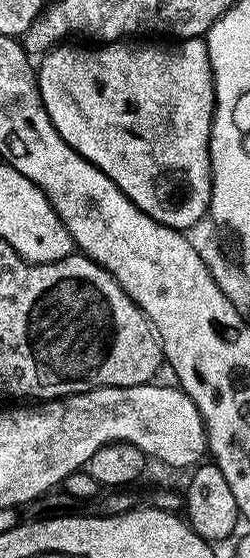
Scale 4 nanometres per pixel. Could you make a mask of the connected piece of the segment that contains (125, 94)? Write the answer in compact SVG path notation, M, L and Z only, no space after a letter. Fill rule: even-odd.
M202 37L178 39L170 43L174 45L149 45L146 41L149 40L119 39L94 47L98 49L85 49L82 45L71 49L70 44L59 43L39 60L43 60L42 62L37 62L38 93L56 131L64 139L64 143L68 143L68 147L72 147L85 161L104 171L104 175L108 175L108 179L112 179L112 183L116 183L116 187L124 191L127 199L154 221L179 231L190 231L202 216L207 216L210 208L210 127L214 118L214 76L208 59L208 47Z

